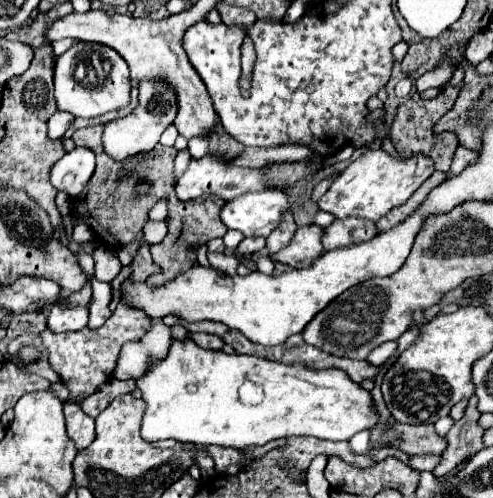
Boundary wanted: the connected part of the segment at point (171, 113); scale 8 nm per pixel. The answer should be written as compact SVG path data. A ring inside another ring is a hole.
M146 80L140 82L140 94L142 94L142 102L128 116L104 124L104 134L102 134L104 150L108 152L108 156L112 156L118 162L122 162L126 156L132 156L134 152L152 150L158 144L160 134L166 130L166 126L172 124L178 110L174 92L170 92L162 82L146 82Z

